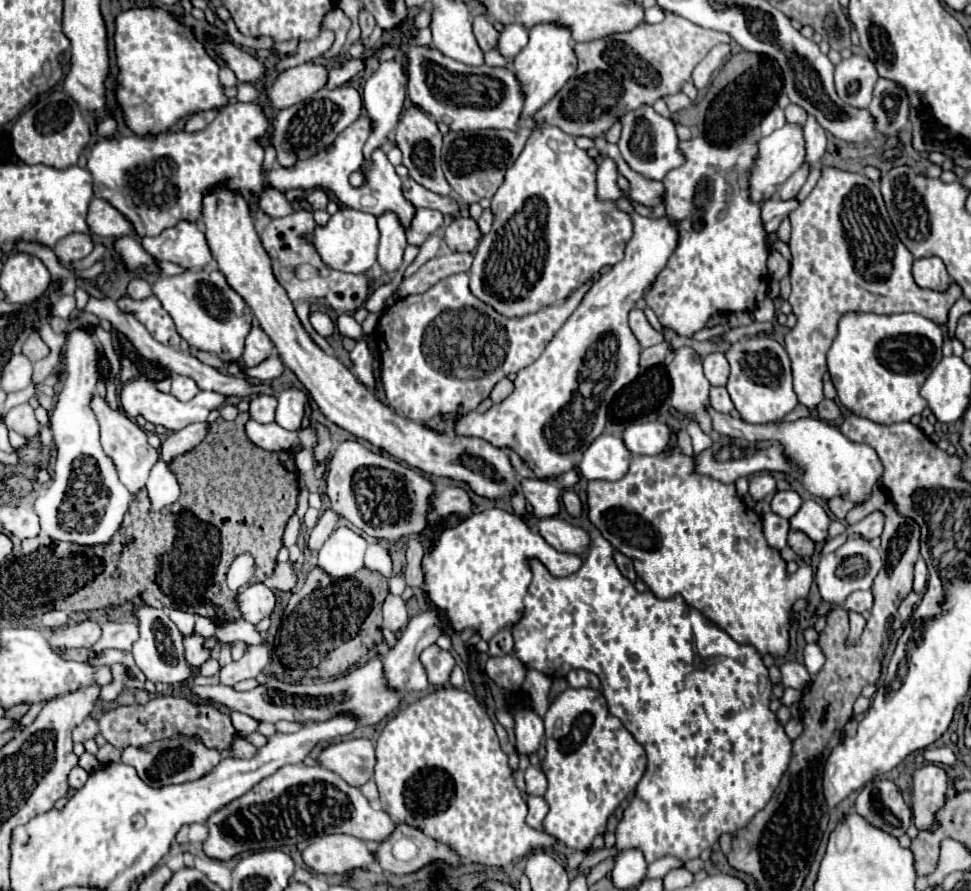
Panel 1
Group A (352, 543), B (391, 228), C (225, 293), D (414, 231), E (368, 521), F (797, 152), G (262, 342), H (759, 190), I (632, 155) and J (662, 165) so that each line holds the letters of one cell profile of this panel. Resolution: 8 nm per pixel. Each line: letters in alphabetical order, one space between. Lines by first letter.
A
B
C
D
E
F H
G
I J

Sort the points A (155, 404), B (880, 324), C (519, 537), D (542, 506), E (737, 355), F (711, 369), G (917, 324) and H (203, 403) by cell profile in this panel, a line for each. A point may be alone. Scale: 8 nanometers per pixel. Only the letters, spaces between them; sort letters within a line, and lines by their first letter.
A H
B G
C
D
E
F

